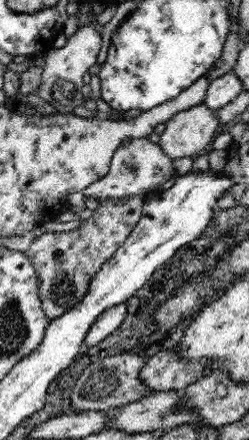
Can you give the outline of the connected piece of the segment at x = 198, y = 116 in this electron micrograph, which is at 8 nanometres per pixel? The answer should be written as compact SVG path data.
M203 103L177 112L166 122L159 146L172 159L192 157L210 149L219 128L216 111Z

